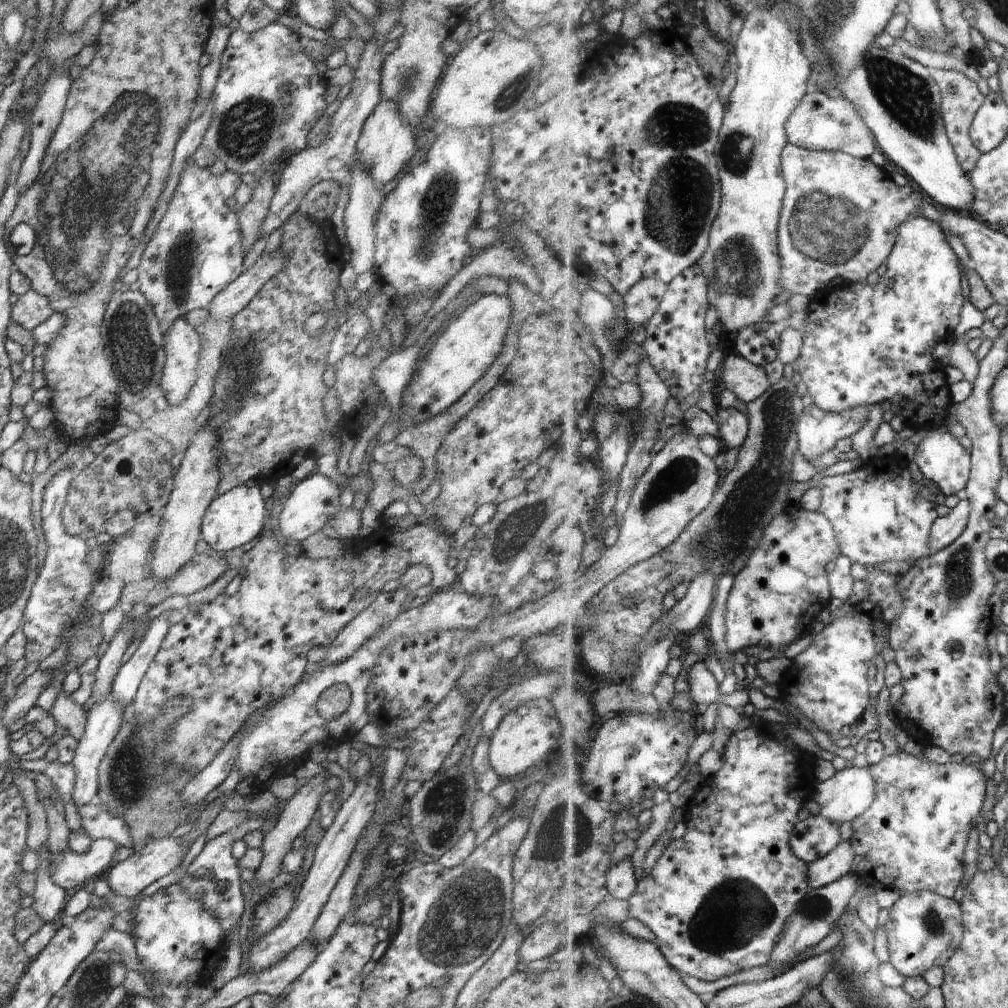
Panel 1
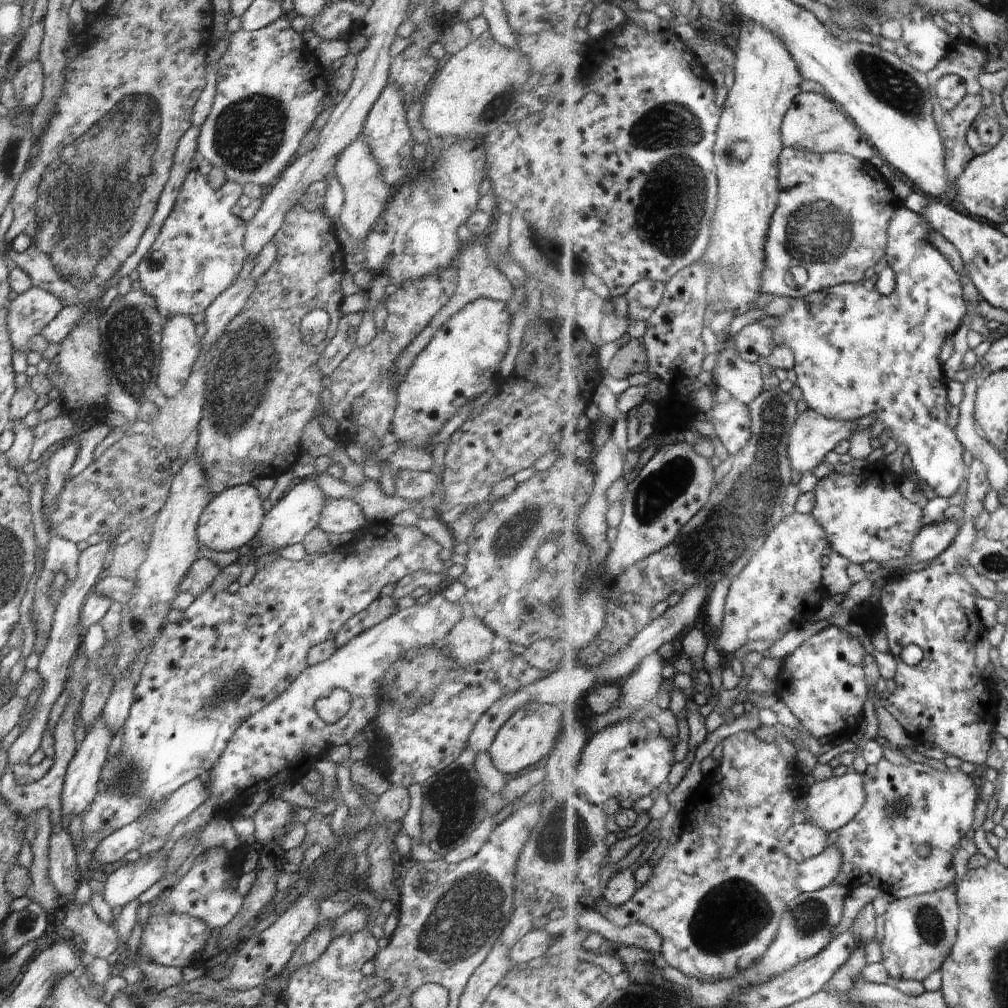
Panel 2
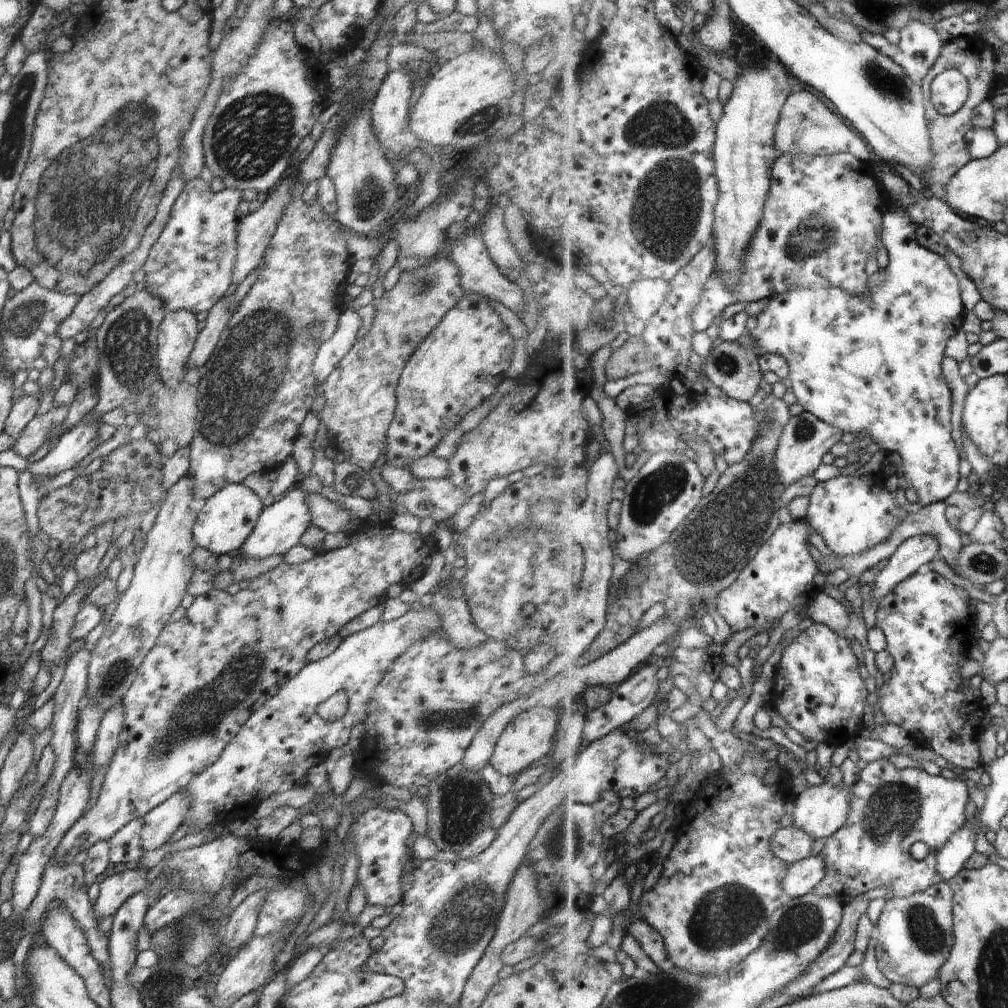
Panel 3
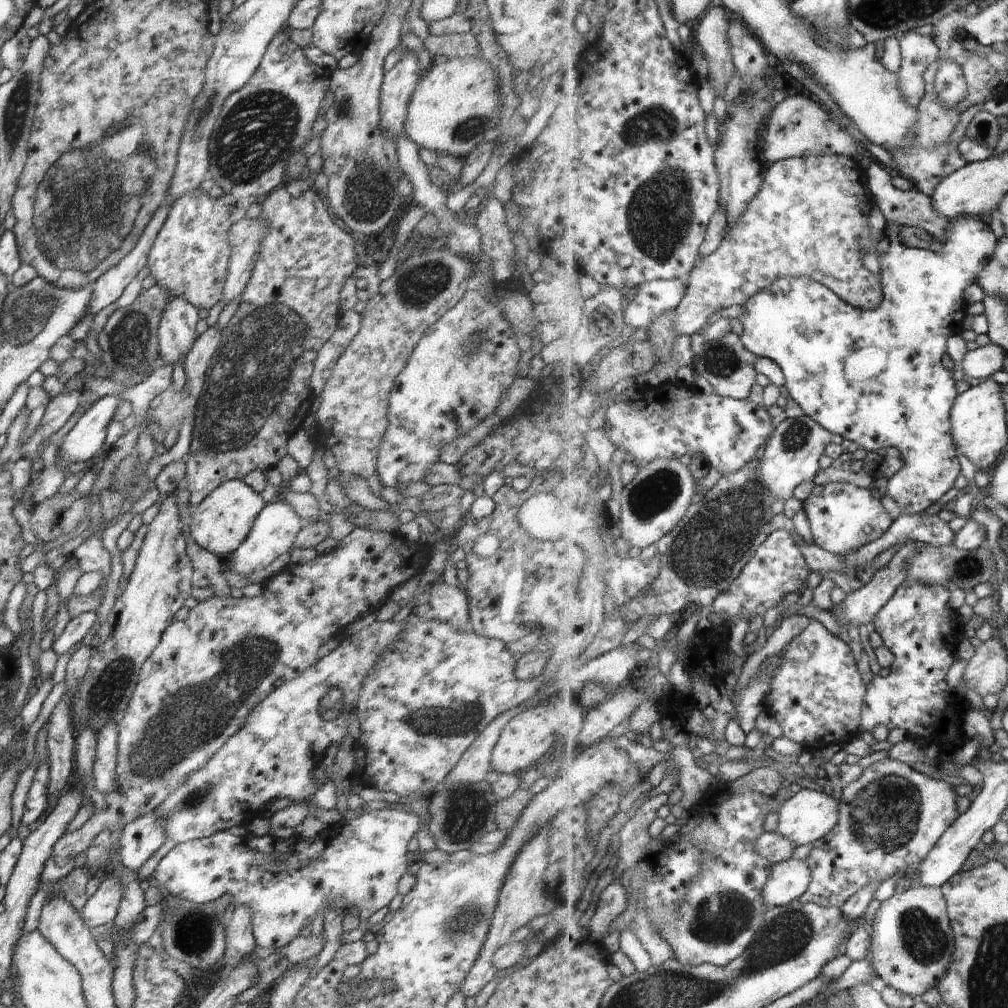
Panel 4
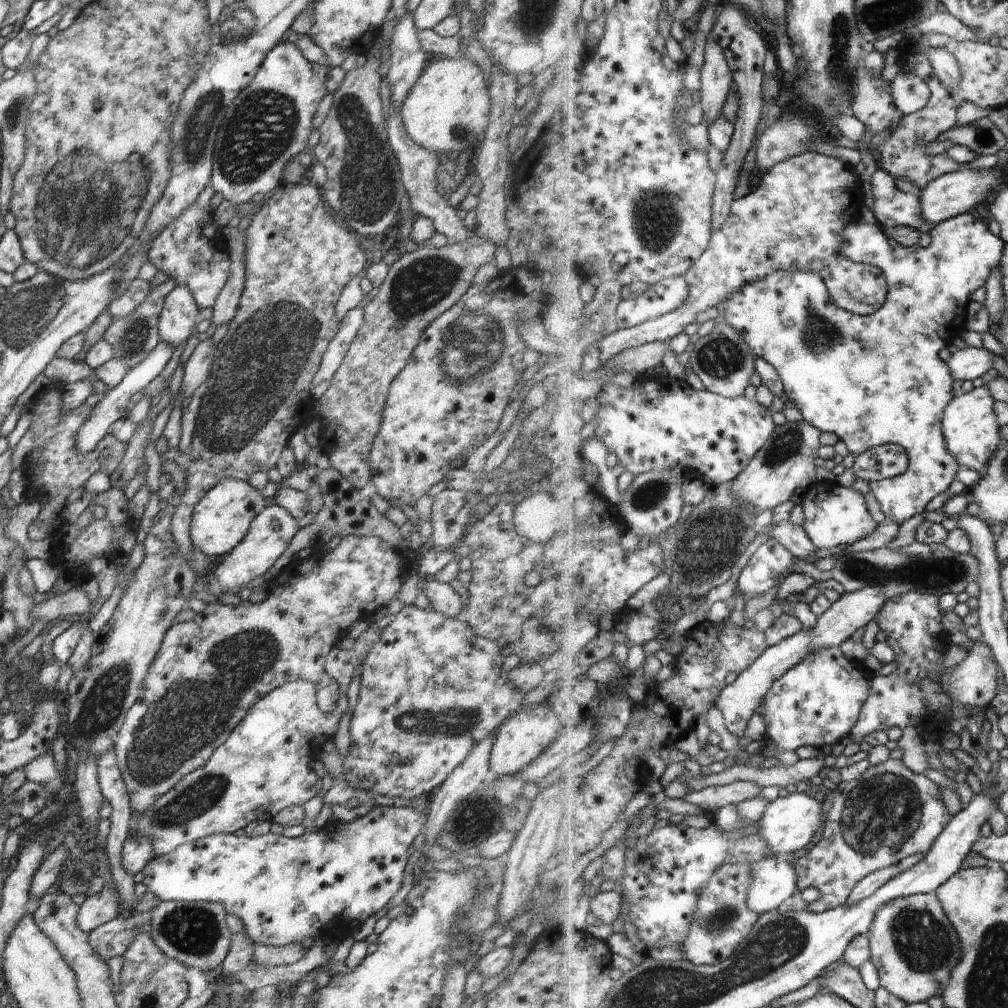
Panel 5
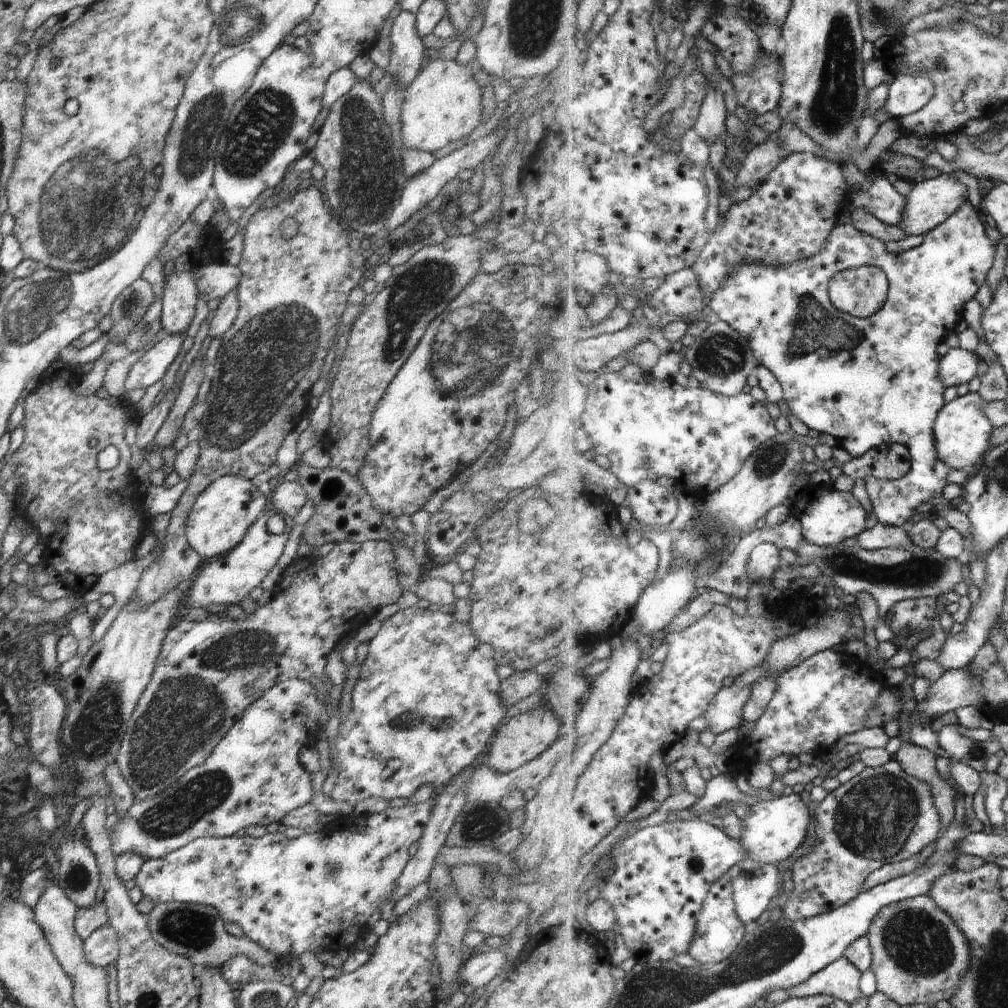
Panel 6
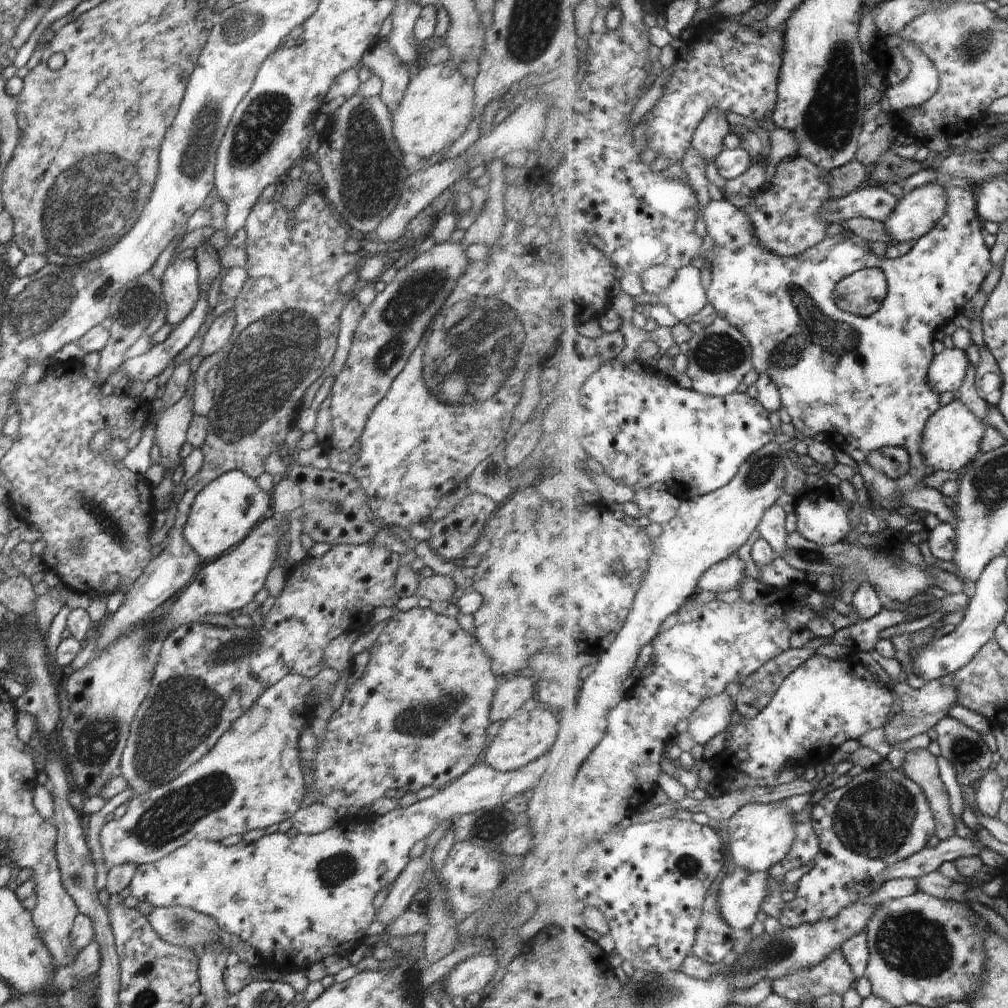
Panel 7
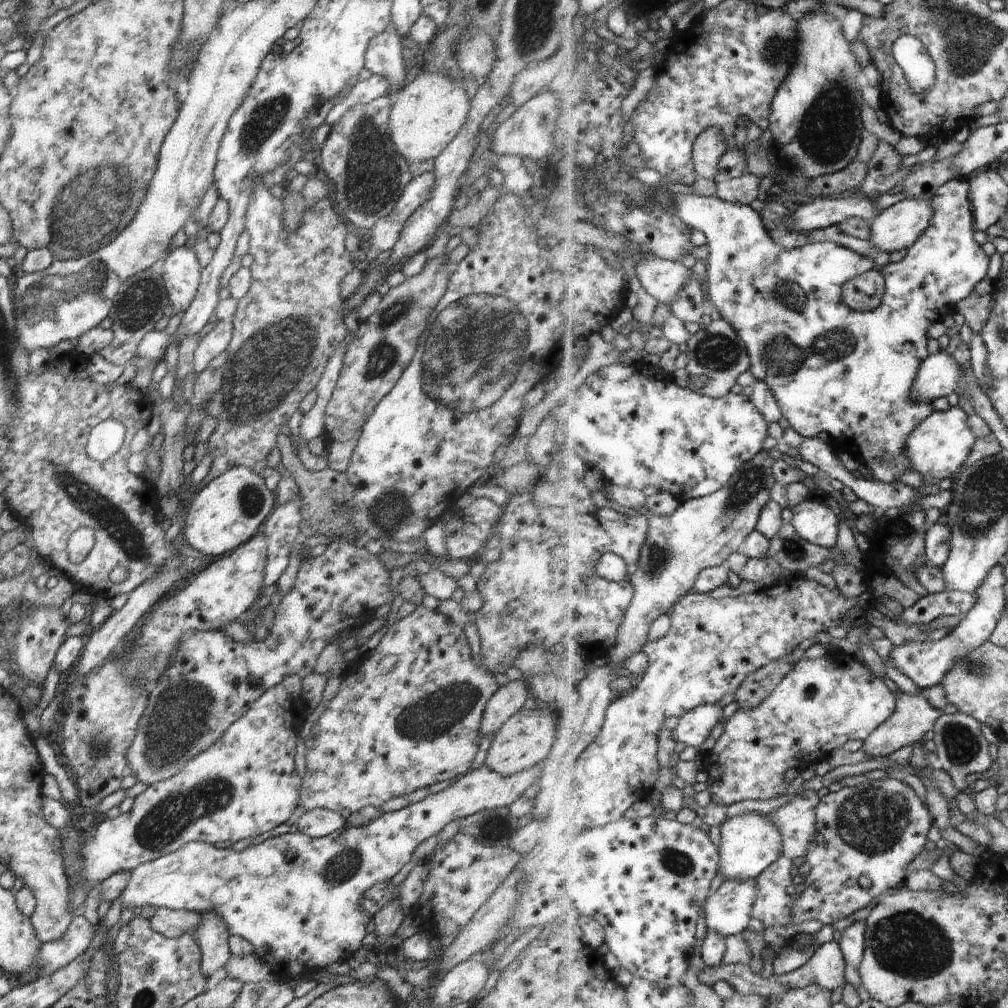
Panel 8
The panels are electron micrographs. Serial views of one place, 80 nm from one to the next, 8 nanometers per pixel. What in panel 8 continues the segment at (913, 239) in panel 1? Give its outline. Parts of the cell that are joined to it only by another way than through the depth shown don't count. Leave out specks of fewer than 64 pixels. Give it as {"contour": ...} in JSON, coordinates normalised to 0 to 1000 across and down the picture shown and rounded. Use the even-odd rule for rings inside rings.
{"contour":[[[962,177],[942,179],[929,189],[927,196],[928,213],[925,224],[902,247],[901,252],[895,259],[890,261],[883,260],[877,264],[871,263],[860,253],[852,252],[829,240],[808,240],[796,246],[779,247],[771,241],[771,238],[768,238],[768,235],[757,221],[755,211],[748,208],[744,203],[716,198],[713,194],[668,193],[670,194],[670,209],[674,210],[674,213],[681,219],[681,222],[684,222],[685,226],[691,226],[697,229],[702,236],[704,246],[702,295],[706,300],[706,304],[710,304],[714,308],[716,315],[726,321],[734,330],[734,333],[741,339],[746,356],[746,363],[744,365],[746,371],[748,371],[751,378],[757,377],[766,383],[776,404],[777,411],[783,417],[785,423],[800,436],[804,434],[820,434],[826,438],[835,438],[835,440],[838,440],[840,447],[852,455],[857,460],[857,463],[863,467],[864,475],[867,475],[869,478],[879,480],[891,479],[900,468],[909,467],[908,458],[902,451],[903,434],[923,412],[930,408],[929,398],[922,399],[922,397],[915,394],[906,395],[906,385],[910,383],[914,363],[924,352],[923,347],[921,347],[923,323],[927,321],[927,315],[929,315],[929,319],[936,319],[937,313],[940,313],[942,310],[951,310],[952,301],[956,300],[968,288],[970,280],[980,276],[980,268],[982,268],[982,260],[984,260],[983,254],[976,250],[976,244],[968,238],[968,230],[970,229],[969,216],[963,196]],[[867,267],[873,267],[880,276],[880,291],[877,300],[873,306],[863,310],[848,309],[843,303],[839,302],[837,295],[838,282],[850,278],[850,274],[859,272]]]}

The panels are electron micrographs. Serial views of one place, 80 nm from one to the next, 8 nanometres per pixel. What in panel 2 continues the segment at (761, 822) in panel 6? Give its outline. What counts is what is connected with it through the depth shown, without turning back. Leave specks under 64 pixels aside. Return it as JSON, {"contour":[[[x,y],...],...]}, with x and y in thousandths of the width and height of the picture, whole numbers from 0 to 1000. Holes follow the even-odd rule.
{"contour":[[[845,763],[834,771],[825,771],[818,775],[809,776],[799,792],[802,793],[802,802],[799,804],[800,812],[810,814],[821,825],[827,825],[827,823],[834,822],[849,813],[860,797],[862,784],[860,783],[858,767]]]}

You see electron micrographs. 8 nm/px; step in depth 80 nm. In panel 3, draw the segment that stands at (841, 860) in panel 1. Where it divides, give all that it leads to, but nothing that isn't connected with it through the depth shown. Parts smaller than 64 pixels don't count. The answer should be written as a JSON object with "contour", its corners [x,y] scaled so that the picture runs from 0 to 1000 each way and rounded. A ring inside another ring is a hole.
{"contour":[[[813,847],[789,855],[777,873],[782,891],[808,886],[821,872],[822,865],[822,855]]]}

